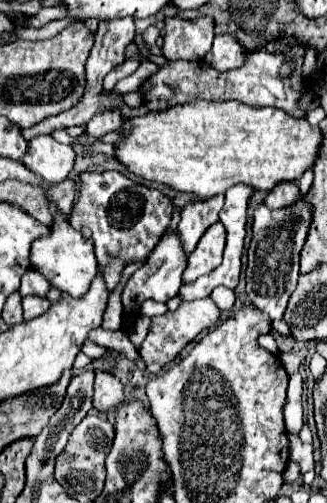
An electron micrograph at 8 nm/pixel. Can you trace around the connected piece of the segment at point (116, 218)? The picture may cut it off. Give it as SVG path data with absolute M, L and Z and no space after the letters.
M85 171L79 179L81 191L71 213L71 227L77 231L81 231L81 227L91 229L95 257L103 269L107 289L113 291L121 283L123 269L131 263L143 261L157 245L171 223L173 203L163 191L139 185L119 171Z

